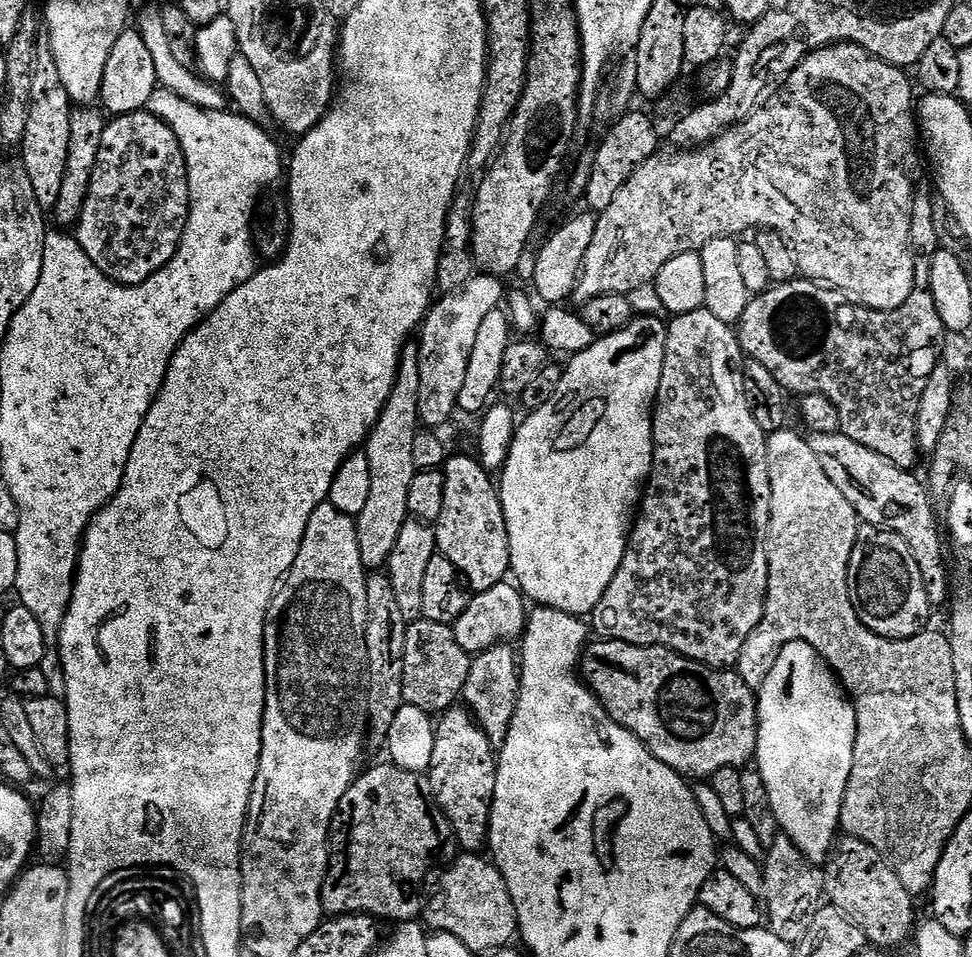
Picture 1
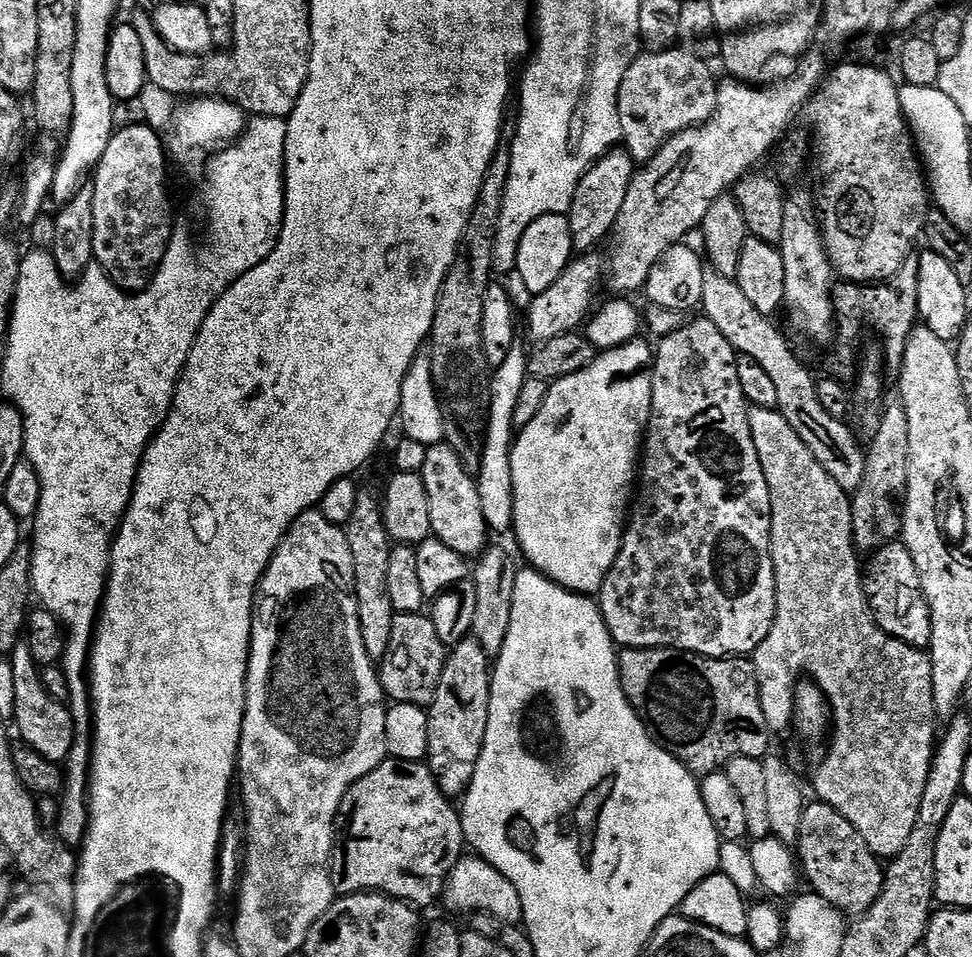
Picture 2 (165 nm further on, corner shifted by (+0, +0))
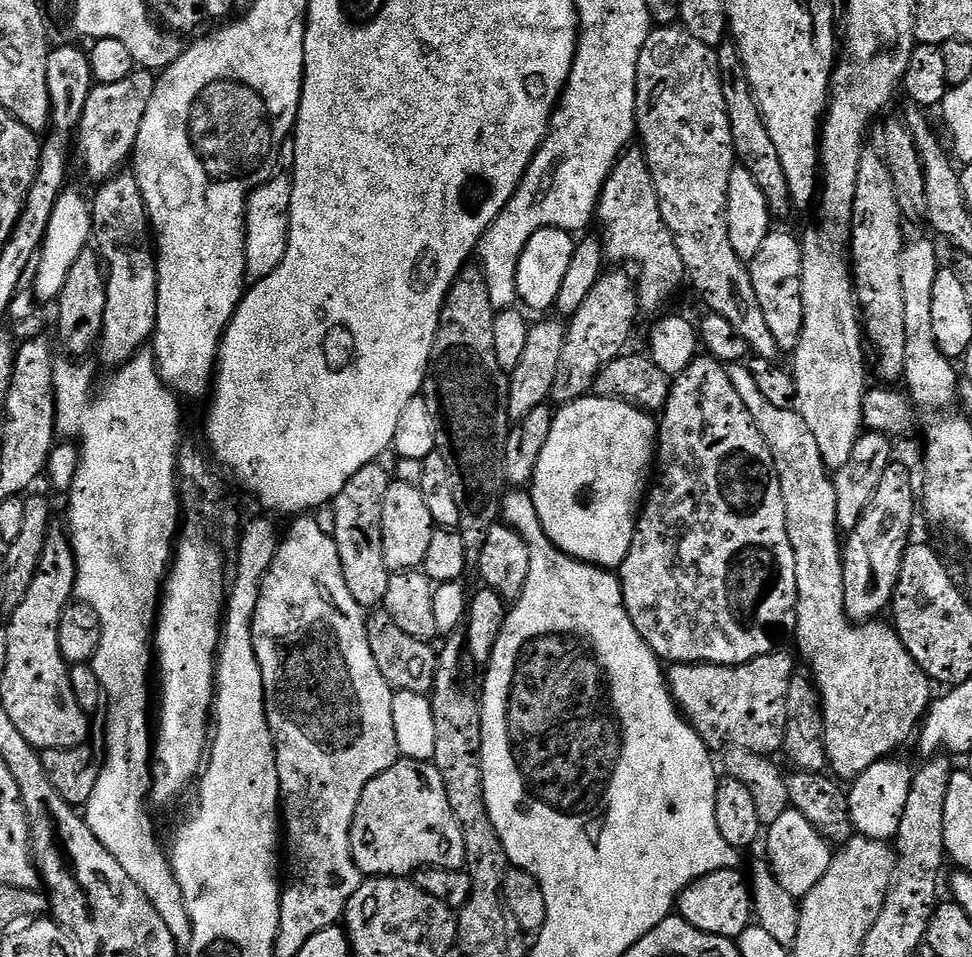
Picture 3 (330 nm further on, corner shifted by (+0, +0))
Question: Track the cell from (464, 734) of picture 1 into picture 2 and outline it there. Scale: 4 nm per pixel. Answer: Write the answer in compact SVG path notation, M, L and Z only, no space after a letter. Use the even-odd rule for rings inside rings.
M475 638L455 645L448 655L448 665L430 705L428 721L432 726L426 763L436 773L436 781L444 795L460 798L467 793L487 742L491 718L493 661L488 661L489 649Z

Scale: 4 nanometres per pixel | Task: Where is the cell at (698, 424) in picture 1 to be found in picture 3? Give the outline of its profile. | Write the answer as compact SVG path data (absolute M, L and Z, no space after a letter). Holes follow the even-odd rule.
M710 354L697 355L696 359L690 362L690 366L686 366L686 370L682 370L682 374L678 374L671 381L671 385L668 402L658 420L658 471L636 521L630 550L618 569L624 609L626 614L630 614L630 622L634 622L638 634L642 634L642 638L661 661L672 664L745 664L754 658L762 658L777 651L796 635L798 578L794 546L790 542L786 522L786 502L782 498L782 486L778 482L778 470L766 446L766 438L762 438L754 418L750 418L750 410L746 410L738 390L734 390L734 382L730 382L728 368L719 360Z

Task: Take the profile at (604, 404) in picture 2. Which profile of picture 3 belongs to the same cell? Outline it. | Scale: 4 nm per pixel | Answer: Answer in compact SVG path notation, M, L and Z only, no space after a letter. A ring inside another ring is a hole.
M581 398L571 400L569 404L563 405L553 415L550 426L550 438L546 438L546 447L542 449L542 458L538 458L538 470L534 470L534 478L530 485L530 499L533 506L538 510L538 518L545 534L554 542L554 546L560 551L572 556L575 560L581 560L583 564L594 564L605 570L619 569L620 563L626 558L630 550L630 542L634 538L636 521L640 515L641 507L646 499L646 493L650 488L650 473L654 468L654 457L658 452L658 424L649 413L643 412L641 408L630 406L621 400L602 400L599 398Z

